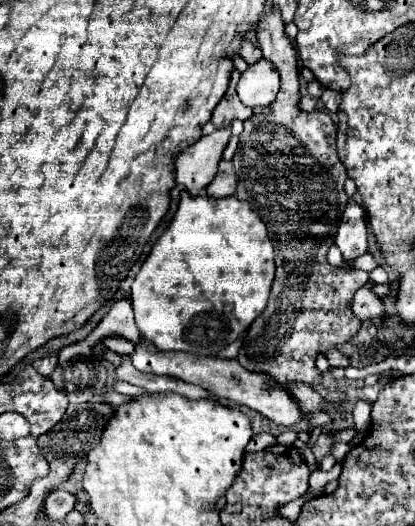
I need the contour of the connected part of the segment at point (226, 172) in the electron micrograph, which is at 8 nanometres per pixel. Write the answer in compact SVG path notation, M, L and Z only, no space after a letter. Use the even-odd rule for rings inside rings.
M221 160L221 168L217 172L217 176L213 178L213 184L209 184L209 188L205 188L205 192L213 198L225 198L225 196L233 196L237 188L237 176L233 170L233 162Z

